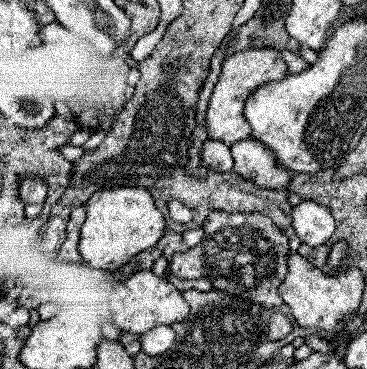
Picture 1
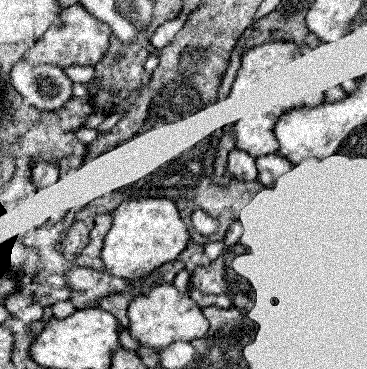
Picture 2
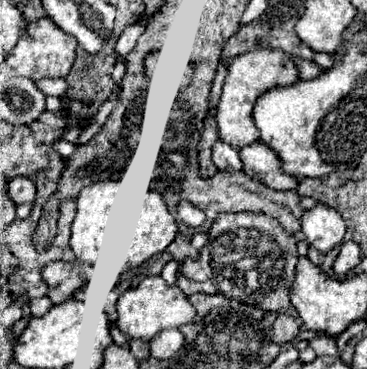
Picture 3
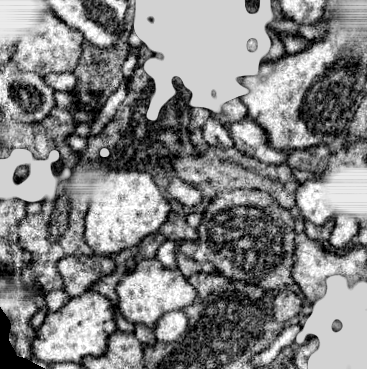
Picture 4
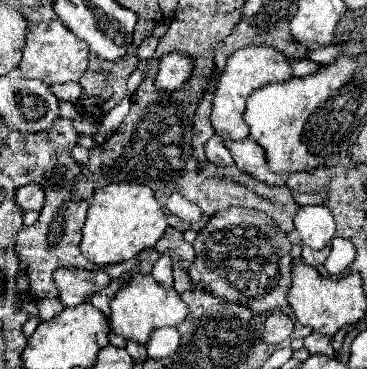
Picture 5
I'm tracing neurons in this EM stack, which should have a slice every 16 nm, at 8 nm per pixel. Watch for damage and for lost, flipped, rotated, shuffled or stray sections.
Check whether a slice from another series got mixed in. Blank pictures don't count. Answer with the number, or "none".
none

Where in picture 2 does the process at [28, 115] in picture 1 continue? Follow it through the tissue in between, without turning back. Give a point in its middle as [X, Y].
[47, 86]

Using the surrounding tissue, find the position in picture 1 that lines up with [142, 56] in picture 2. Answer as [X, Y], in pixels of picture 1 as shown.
[124, 71]

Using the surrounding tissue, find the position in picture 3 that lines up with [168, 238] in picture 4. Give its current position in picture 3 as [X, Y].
[174, 258]

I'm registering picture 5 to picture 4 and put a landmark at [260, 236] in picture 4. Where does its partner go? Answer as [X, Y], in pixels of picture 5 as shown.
[256, 257]

